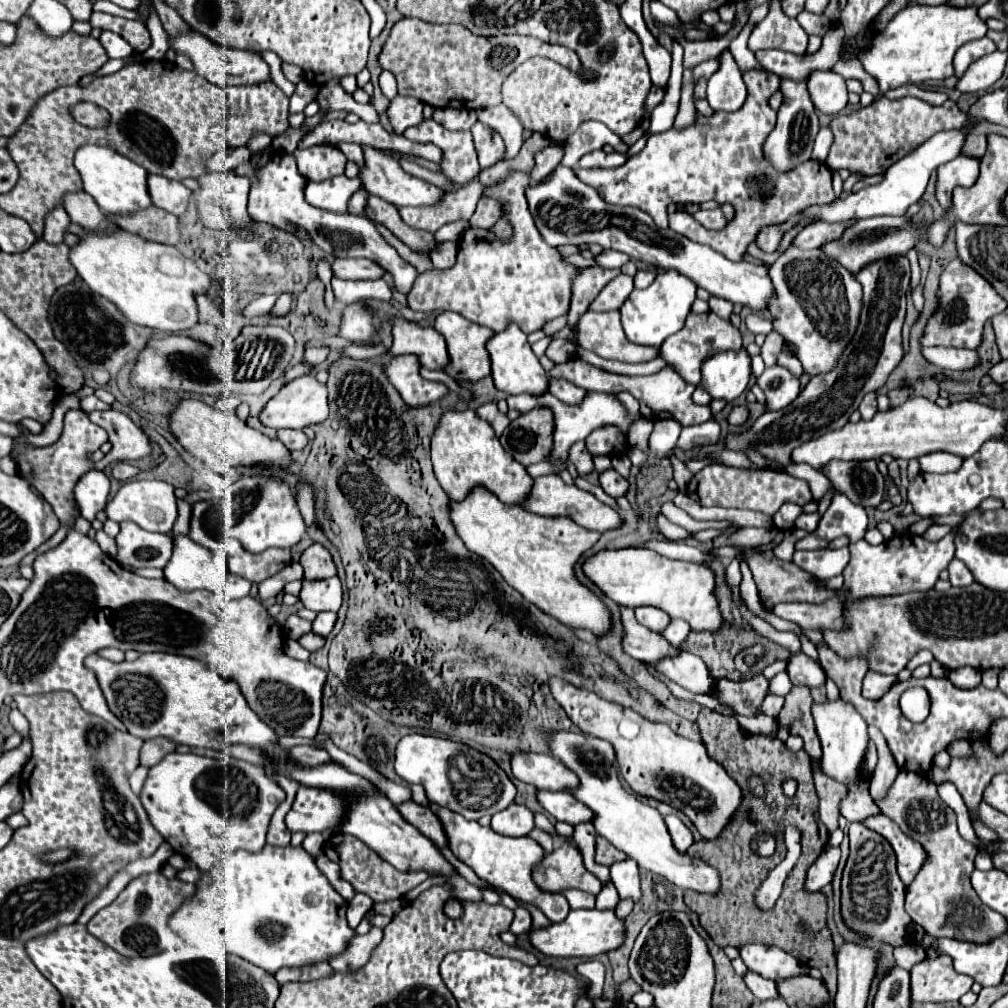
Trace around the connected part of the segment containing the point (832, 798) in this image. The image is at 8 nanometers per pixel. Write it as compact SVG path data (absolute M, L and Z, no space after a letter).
M815 773L815 789L819 795L819 815L829 831L837 829L839 819L839 801L845 797L845 785L825 777L823 773Z

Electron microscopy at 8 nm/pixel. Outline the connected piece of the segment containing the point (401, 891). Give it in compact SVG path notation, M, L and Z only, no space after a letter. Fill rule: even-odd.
M335 833L333 837L329 837L329 841L325 843L325 855L341 867L343 879L347 879L355 887L355 891L369 895L375 903L399 899L429 877L423 871L409 871L409 873L397 871L393 865L389 865L381 857L377 857L377 853L369 851L369 847L365 847L361 841L357 841L351 835L343 835L343 833Z

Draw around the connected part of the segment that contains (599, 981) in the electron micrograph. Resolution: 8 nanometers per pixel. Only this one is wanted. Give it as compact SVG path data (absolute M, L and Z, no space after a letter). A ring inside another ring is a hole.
M597 959L579 963L579 965L577 965L577 973L579 973L581 977L585 977L585 979L591 983L591 987L599 987L599 989L601 989L601 985L603 985L603 981L605 981L605 967L603 967L603 963L597 961Z

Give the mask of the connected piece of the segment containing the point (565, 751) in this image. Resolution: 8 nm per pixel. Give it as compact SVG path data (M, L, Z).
M547 731L545 743L553 757L557 757L567 769L571 769L579 777L579 785L569 789L577 801L587 805L593 811L593 827L595 831L613 843L617 849L625 851L631 859L639 863L641 869L649 869L657 875L667 877L679 889L693 889L699 893L717 893L719 891L719 875L713 867L709 867L701 859L691 859L685 853L679 853L673 847L671 835L665 827L661 813L647 803L639 801L635 793L629 793L617 775L617 759L609 741L573 733L573 731Z

